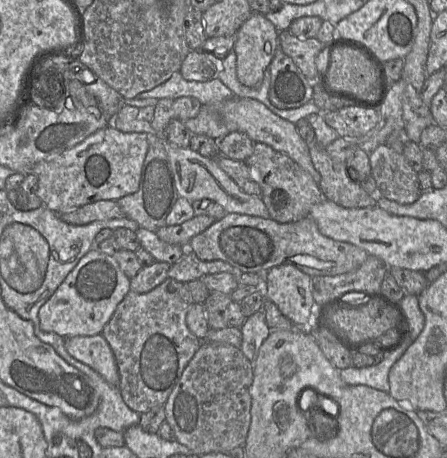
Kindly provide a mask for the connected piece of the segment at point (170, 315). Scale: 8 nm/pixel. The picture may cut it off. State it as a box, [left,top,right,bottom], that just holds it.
[101,277,203,414]

